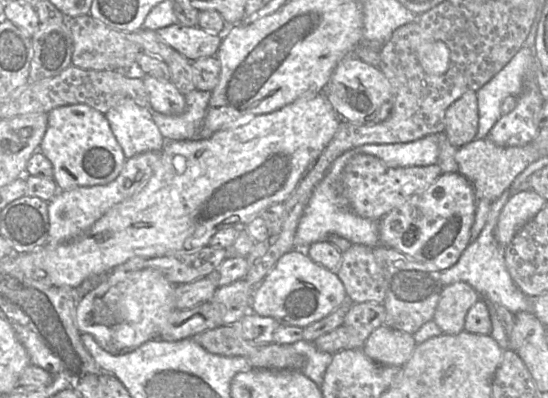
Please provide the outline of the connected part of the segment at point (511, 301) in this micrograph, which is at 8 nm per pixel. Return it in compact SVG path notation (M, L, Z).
M508 188L491 203L486 223L478 237L472 239L456 264L446 270L440 271L440 279L443 286L455 282L465 282L477 291L480 298L483 299L488 306L500 305L513 314L516 314L518 312L531 311L531 299L524 295L513 282L506 268L504 247L502 247L495 238L498 216L509 197L510 190Z

